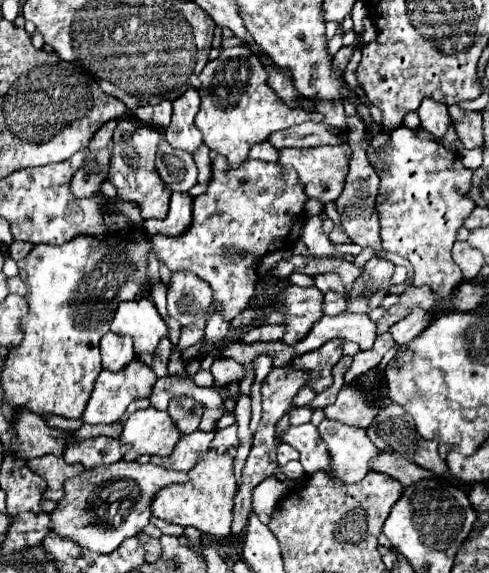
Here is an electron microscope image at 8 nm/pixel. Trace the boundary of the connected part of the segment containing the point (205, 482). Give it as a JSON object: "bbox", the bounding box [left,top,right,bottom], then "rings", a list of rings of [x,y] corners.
{"bbox":[152,451,236,539],"rings":[[[208,451],[202,455],[200,463],[188,471],[188,481],[180,485],[168,485],[158,491],[152,501],[154,517],[160,517],[168,523],[176,523],[180,527],[196,527],[202,533],[208,533],[216,539],[230,537],[232,523],[232,503],[236,495],[236,477],[232,471],[232,455],[218,455],[216,451]]]}

